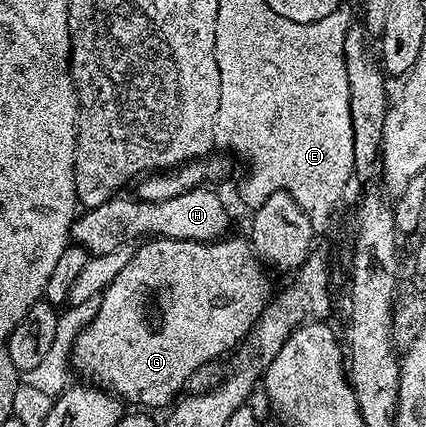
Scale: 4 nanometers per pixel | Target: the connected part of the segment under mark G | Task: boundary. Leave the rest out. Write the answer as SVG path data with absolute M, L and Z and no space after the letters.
M154 237L153 242L145 242L136 247L134 256L124 265L123 270L112 280L111 284L106 287L102 294L102 304L98 315L81 332L74 342L71 366L74 371L81 373L82 379L88 380L92 385L116 396L118 399L137 398L138 407L149 408L145 406L165 406L168 407L188 387L193 373L199 368L213 364L216 358L221 358L225 353L236 351L249 337L249 331L259 320L259 316L265 307L271 301L269 294L269 278L266 267L260 258L253 253L252 246L244 237L229 238L222 237L220 240L208 242L184 242L178 238Z

